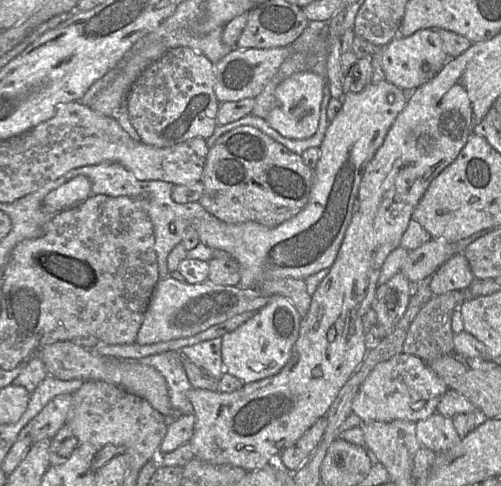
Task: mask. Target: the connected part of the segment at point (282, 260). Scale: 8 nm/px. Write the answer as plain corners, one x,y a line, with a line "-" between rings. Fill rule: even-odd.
386,80
369,82
360,92
344,94
341,98
341,109
329,122
318,147
319,158
314,168
314,182
306,206
294,217
276,227
266,227
253,221
227,223
209,213
210,216
194,220
190,225
197,231
199,243
207,245
215,252
225,252
232,257
240,271
238,286
243,289
254,287
265,279
305,280
322,270
328,270
336,259
351,222
363,169
382,145
395,118
406,105
407,97
407,92

